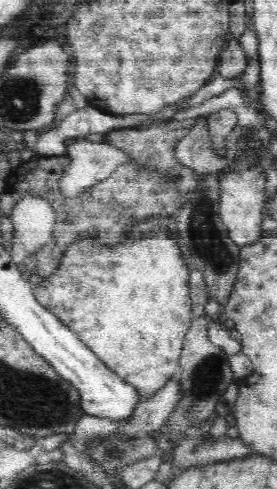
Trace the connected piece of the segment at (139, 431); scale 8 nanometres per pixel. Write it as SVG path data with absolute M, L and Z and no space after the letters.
M175 376L170 378L154 396L144 398L138 404L138 409L134 410L134 418L118 422L119 427L115 431L120 429L126 437L149 436L150 429L160 428L167 422L180 396L179 379Z

